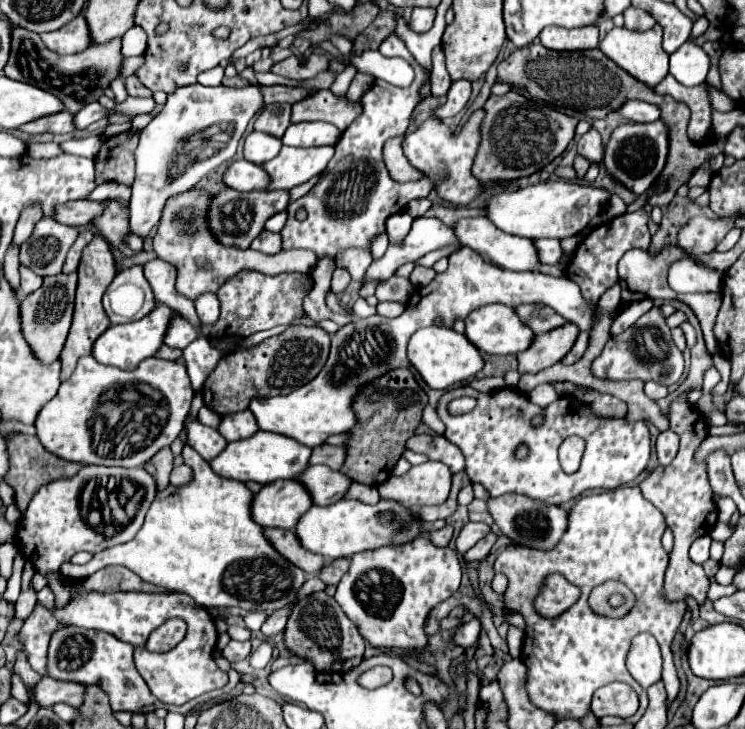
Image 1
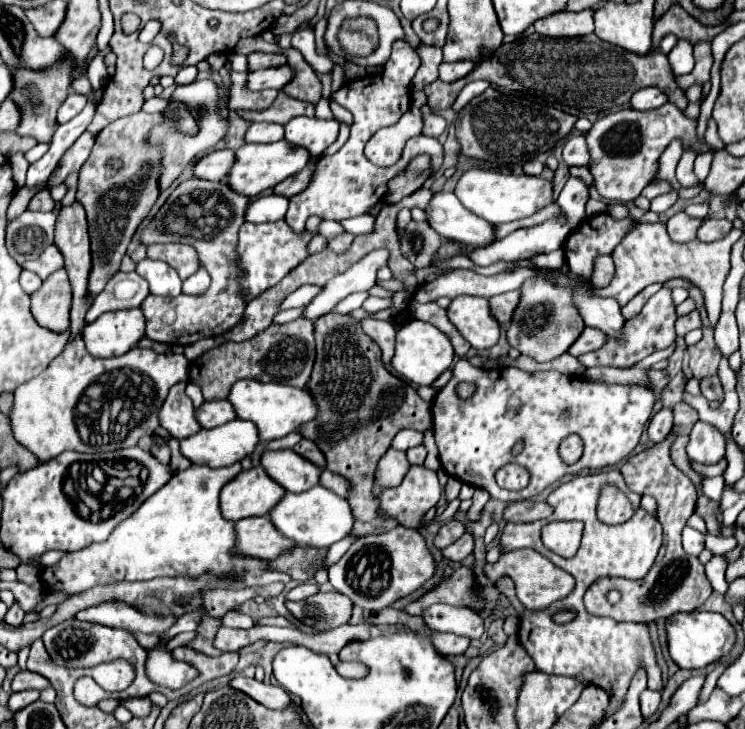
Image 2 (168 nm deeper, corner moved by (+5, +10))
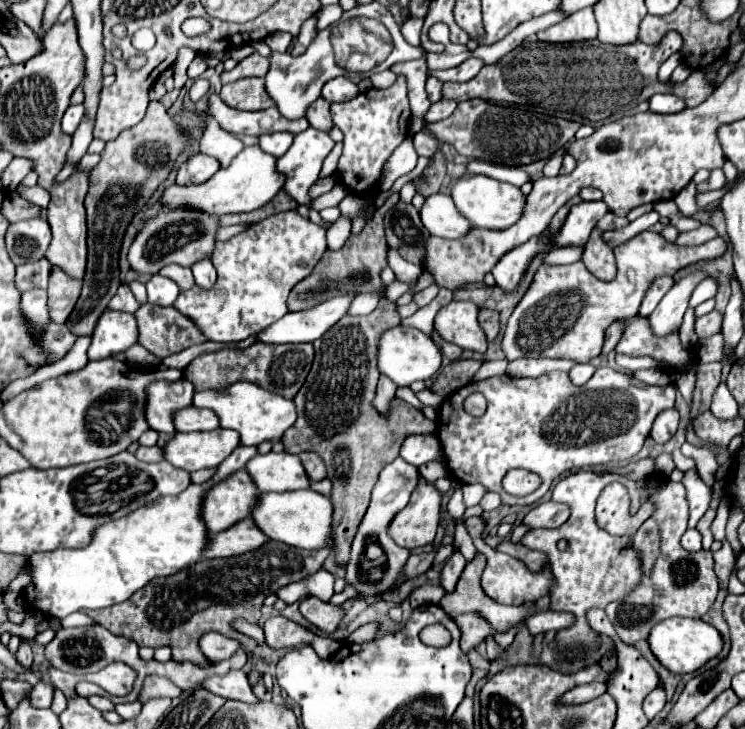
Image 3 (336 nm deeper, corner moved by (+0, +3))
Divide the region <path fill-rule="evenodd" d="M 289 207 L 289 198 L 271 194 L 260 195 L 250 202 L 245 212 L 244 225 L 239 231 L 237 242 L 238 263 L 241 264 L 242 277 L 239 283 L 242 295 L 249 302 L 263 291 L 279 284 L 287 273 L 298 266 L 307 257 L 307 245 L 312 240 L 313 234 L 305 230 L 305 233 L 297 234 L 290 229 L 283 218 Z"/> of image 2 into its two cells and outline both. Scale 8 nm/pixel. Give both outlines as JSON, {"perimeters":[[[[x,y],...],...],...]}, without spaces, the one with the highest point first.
{"perimeters":[[[[271,194],[260,195],[250,202],[245,212],[245,221],[251,223],[268,223],[283,220],[289,207],[289,198]]],[[[284,220],[260,224],[244,223],[239,231],[237,254],[238,263],[242,268],[239,283],[245,300],[249,302],[256,296],[260,296],[263,291],[279,284],[287,273],[304,261],[307,257],[307,245],[312,240],[312,236],[313,234],[307,230],[301,234],[294,233]]]]}

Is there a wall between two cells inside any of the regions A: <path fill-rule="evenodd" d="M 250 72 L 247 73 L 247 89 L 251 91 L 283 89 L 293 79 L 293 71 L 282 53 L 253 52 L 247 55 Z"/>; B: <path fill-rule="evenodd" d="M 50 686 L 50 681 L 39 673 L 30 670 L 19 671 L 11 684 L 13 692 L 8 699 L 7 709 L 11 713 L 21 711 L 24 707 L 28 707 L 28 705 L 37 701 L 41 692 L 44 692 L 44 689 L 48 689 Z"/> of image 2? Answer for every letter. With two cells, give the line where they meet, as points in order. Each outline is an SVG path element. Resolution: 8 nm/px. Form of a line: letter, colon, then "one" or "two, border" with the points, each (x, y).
A: two, border (286, 64), (256, 69), (250, 72)
B: two, border (13, 692), (27, 688), (35, 688), (40, 692)

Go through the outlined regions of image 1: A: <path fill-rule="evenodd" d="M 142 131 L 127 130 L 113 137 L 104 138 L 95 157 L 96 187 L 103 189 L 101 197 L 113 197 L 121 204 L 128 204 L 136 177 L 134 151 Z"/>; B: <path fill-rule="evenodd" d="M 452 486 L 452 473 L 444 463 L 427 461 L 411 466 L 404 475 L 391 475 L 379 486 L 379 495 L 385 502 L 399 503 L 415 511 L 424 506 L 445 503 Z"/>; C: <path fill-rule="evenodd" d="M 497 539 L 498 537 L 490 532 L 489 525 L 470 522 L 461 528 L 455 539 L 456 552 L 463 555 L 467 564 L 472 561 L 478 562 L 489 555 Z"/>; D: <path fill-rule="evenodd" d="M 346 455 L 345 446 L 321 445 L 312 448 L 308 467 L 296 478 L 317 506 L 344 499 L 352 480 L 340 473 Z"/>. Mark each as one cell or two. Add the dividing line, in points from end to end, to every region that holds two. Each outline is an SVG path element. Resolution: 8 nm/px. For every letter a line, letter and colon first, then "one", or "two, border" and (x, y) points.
A: two, border (96, 186), (102, 182), (119, 182), (131, 188)
B: one
C: two, border (490, 532), (487, 532), (462, 554)
D: two, border (308, 464), (320, 463), (339, 471)

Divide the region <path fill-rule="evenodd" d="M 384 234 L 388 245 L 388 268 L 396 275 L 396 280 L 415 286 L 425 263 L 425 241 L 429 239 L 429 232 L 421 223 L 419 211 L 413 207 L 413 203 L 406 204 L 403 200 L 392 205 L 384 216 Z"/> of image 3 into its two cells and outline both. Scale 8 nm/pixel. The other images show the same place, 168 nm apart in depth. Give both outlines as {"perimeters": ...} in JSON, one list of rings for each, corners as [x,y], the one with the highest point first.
{"perimeters":[[[[400,200],[387,210],[384,234],[388,247],[398,251],[409,263],[424,269],[424,245],[430,234],[421,223],[419,211],[413,207],[413,203],[406,204]]],[[[388,247],[388,268],[391,268],[396,275],[396,280],[408,283],[410,287],[415,286],[415,283],[422,274],[421,267],[415,264],[409,263],[408,260],[402,258],[398,251],[394,251],[393,248]]]]}

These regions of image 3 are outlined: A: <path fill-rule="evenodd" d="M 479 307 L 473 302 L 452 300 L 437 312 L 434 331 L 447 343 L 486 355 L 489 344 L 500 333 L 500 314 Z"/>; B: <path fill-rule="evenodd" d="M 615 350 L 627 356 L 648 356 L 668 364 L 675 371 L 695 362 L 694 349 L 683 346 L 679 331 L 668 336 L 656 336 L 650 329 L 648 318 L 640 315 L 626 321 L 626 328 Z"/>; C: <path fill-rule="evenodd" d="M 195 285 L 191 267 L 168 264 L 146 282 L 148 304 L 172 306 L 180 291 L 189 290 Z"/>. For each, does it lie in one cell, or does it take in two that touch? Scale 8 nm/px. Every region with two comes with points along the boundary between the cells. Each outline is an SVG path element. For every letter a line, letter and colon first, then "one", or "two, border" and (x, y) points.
A: two, border (480, 310), (477, 315), (478, 324), (489, 343)
B: one
C: two, border (158, 272), (160, 275), (168, 277), (180, 290)

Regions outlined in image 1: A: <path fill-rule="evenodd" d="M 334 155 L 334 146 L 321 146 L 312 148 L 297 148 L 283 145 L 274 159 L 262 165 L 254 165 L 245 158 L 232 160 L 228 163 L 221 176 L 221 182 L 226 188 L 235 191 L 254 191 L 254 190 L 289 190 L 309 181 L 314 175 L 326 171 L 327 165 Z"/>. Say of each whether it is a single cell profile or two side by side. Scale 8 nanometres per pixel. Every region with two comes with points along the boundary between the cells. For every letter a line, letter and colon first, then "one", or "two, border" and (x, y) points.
A: two, border (259, 166), (268, 176), (265, 184), (266, 189)

